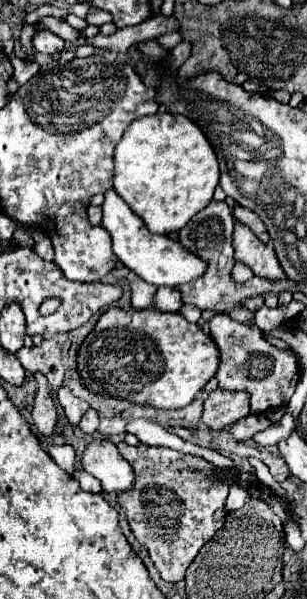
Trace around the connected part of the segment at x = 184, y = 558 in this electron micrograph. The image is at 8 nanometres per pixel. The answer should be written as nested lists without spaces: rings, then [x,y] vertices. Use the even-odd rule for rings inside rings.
[[[121,441],[117,447],[135,471],[133,487],[119,493],[117,501],[125,509],[135,539],[149,551],[161,579],[167,583],[179,583],[199,549],[215,535],[217,529],[221,529],[225,521],[223,503],[229,487],[223,481],[211,481],[217,469],[201,457],[143,443],[127,445]]]

